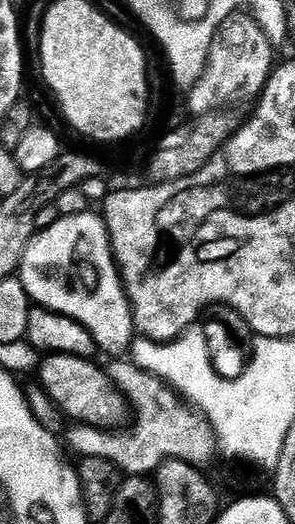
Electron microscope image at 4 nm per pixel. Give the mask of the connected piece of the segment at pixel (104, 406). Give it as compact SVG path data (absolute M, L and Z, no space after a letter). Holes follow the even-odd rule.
M52 353L41 358L36 377L43 391L56 402L62 414L71 422L83 421L94 429L121 430L127 424L132 410L126 396L110 382L103 366L101 369L100 366L93 365L94 363L84 357ZM122 424L124 425L121 427Z

